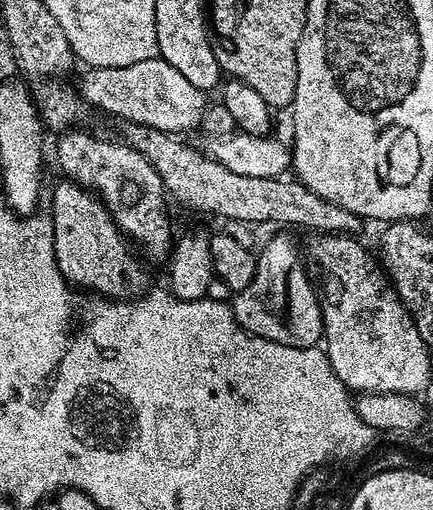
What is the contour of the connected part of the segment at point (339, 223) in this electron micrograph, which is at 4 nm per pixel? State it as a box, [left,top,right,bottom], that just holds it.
[125,123,364,237]

